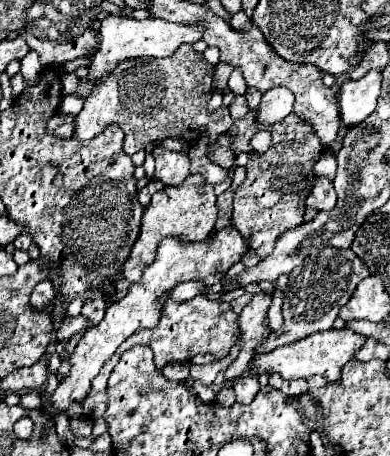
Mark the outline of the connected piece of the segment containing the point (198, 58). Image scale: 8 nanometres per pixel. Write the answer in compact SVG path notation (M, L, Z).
M182 44L172 56L162 59L137 58L126 60L118 64L118 70L114 70L102 84L96 84L92 88L92 94L84 100L82 112L74 118L74 138L78 140L90 140L102 134L102 130L108 124L118 124L124 132L124 152L132 156L134 152L140 152L154 142L166 140L166 138L180 138L186 140L188 146L196 144L196 140L208 136L208 146L214 146L210 152L210 160L218 164L224 170L230 170L234 166L236 154L230 148L222 148L218 144L218 136L224 134L232 126L232 116L228 108L218 108L216 112L208 112L206 104L210 102L212 96L212 76L214 76L214 66L206 62L206 58L196 52L192 45Z

